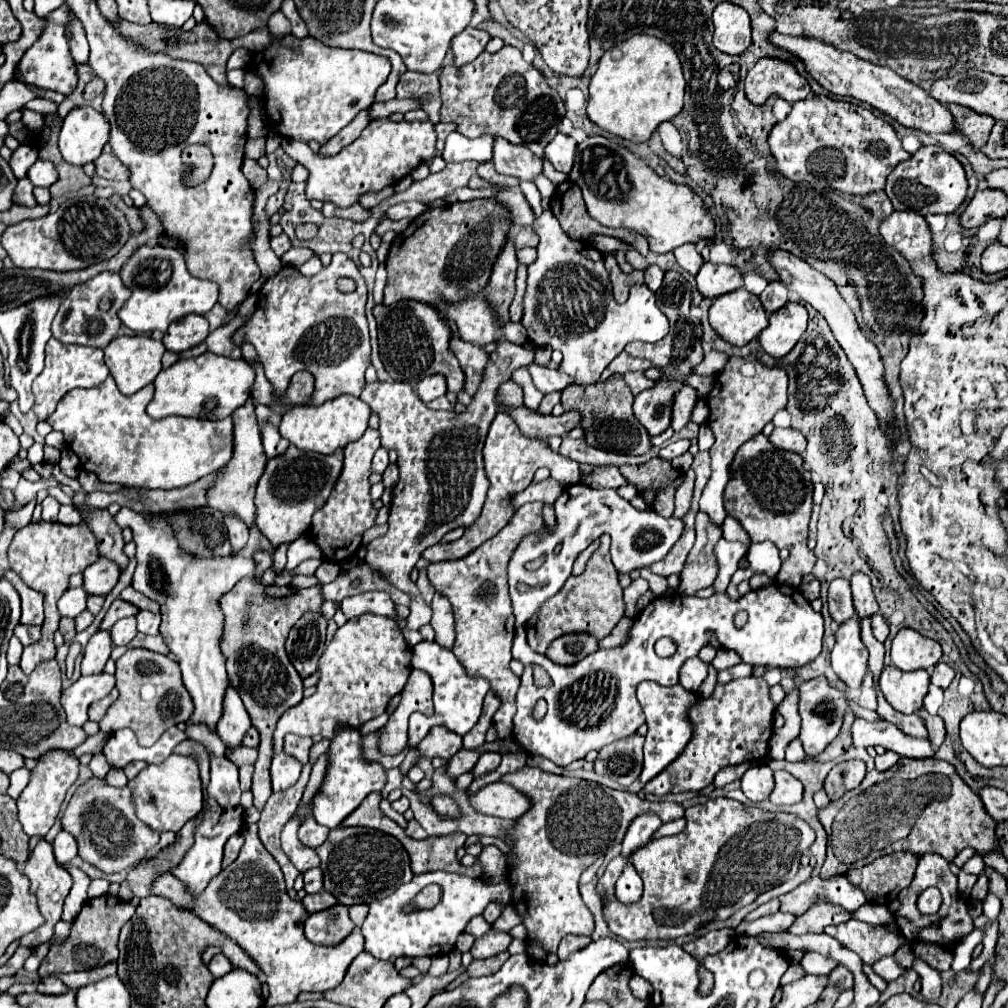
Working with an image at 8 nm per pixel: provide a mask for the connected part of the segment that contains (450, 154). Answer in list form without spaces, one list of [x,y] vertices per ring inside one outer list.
[[[450,132],[446,138],[446,146],[442,152],[442,158],[446,162],[464,162],[464,160],[476,160],[476,162],[488,162],[492,160],[496,136],[482,134],[478,138],[460,136],[460,132]]]

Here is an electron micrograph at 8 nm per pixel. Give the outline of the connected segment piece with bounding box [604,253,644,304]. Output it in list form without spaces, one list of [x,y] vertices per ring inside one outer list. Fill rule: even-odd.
[[[612,253],[604,255],[604,266],[606,266],[608,274],[610,274],[610,282],[612,282],[612,288],[614,288],[614,300],[620,302],[620,304],[626,302],[628,290],[630,290],[634,284],[644,282],[644,274],[638,272],[638,270],[630,272],[630,274],[624,274],[624,272],[620,270],[620,266],[618,266],[618,262],[616,262],[616,258],[614,258]]]

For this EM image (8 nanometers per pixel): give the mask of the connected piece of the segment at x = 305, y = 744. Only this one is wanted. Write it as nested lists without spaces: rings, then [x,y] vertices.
[[[288,734],[284,738],[284,752],[294,756],[302,764],[308,762],[310,746],[312,746],[312,738],[302,738],[302,736],[294,736],[294,734]]]

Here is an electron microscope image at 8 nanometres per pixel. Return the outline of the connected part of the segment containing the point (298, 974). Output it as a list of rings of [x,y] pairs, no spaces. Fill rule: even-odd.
[[[246,824],[246,828],[242,828],[242,836],[246,842],[234,864],[214,876],[198,898],[190,898],[184,884],[180,884],[172,874],[158,876],[152,884],[152,894],[168,898],[180,908],[190,906],[210,926],[238,942],[266,976],[266,984],[270,986],[266,1006],[290,1004],[300,992],[326,992],[338,986],[350,962],[364,950],[362,930],[354,928],[352,934],[338,946],[316,946],[306,940],[304,920],[308,918],[308,912],[302,902],[290,900],[286,894],[278,862],[258,840],[258,824]]]

